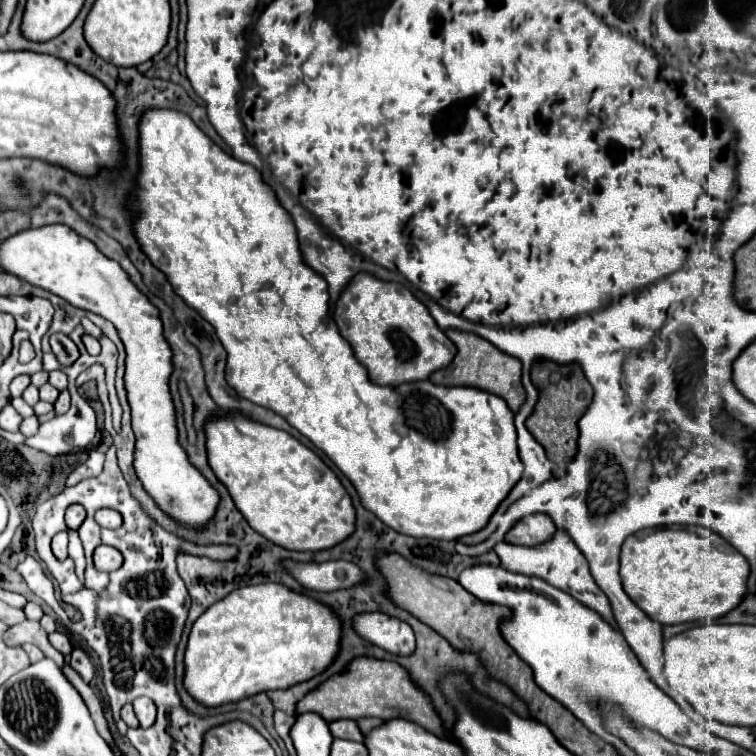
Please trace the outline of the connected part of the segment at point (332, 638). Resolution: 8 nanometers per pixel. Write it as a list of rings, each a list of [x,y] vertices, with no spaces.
[[[282,584],[248,586],[230,592],[224,600],[212,604],[192,626],[184,652],[184,688],[206,708],[224,706],[250,698],[260,692],[278,690],[304,682],[320,674],[336,656],[340,642],[340,620],[328,612],[328,606],[310,596],[296,594]]]

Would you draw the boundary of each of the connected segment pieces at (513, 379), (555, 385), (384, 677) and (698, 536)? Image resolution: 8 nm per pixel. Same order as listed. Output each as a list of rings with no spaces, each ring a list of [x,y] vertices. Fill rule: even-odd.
[[[446,330],[446,336],[456,344],[458,352],[456,358],[446,366],[436,370],[430,380],[434,384],[442,384],[442,386],[472,386],[472,388],[480,388],[486,392],[492,392],[500,398],[506,400],[506,404],[510,406],[512,412],[516,412],[520,408],[520,404],[524,402],[524,388],[520,384],[520,370],[522,364],[518,358],[504,354],[502,350],[498,350],[494,344],[490,344],[488,340],[484,340],[478,334],[472,332],[464,332],[464,330]]]
[[[536,360],[530,370],[532,384],[538,390],[538,402],[530,418],[526,420],[526,428],[530,434],[544,446],[548,460],[554,464],[554,476],[562,476],[566,464],[576,454],[576,438],[578,438],[578,418],[584,414],[588,404],[592,402],[592,386],[584,378],[580,364],[558,364],[552,360]]]
[[[358,656],[354,658],[344,672],[334,674],[326,682],[322,682],[318,688],[308,692],[298,704],[296,704],[296,714],[304,712],[316,712],[320,714],[326,722],[332,720],[342,720],[342,718],[362,718],[362,716],[376,716],[382,720],[392,720],[392,718],[404,718],[410,722],[420,724],[424,730],[442,736],[442,724],[440,718],[436,716],[430,700],[426,698],[424,692],[420,692],[408,672],[400,668],[394,662],[378,660],[378,658],[366,658]]]
[[[682,526],[644,528],[622,544],[620,578],[630,600],[654,622],[716,620],[744,598],[748,562],[722,536],[702,526],[692,526],[692,530]]]

